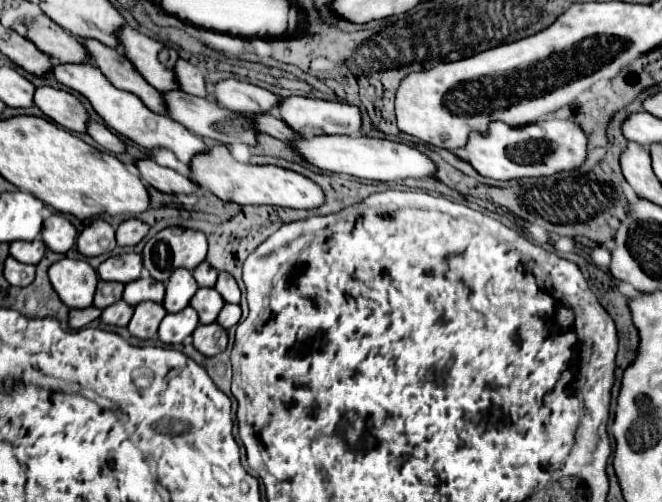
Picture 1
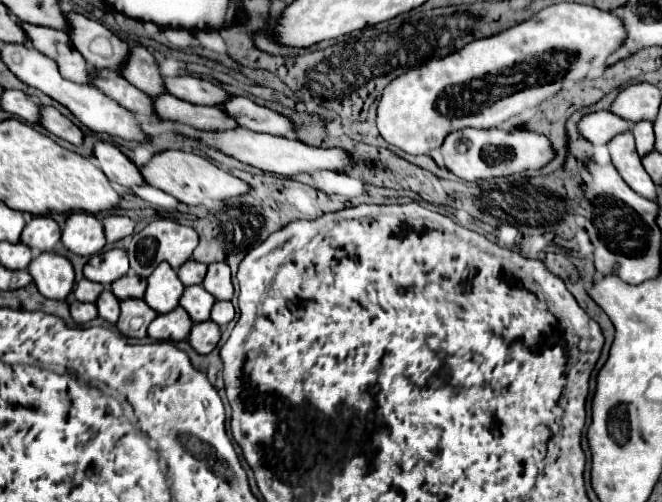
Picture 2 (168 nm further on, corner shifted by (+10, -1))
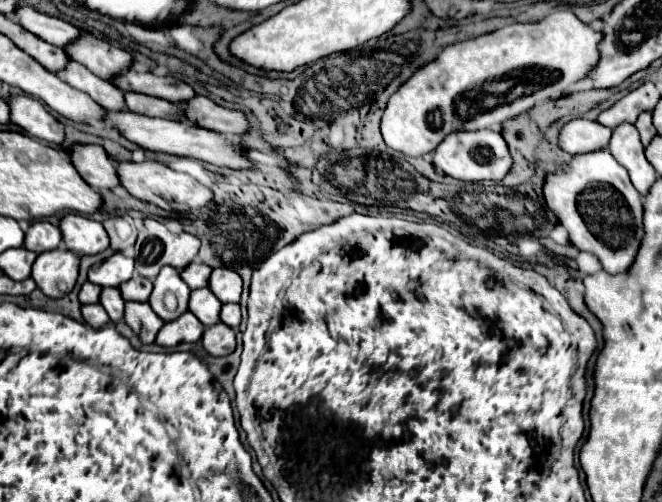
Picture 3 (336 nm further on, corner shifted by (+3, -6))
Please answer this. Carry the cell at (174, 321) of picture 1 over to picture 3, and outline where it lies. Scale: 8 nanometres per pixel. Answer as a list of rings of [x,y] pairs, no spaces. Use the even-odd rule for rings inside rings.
[[[184,312],[180,318],[166,322],[162,330],[158,332],[156,344],[160,346],[178,346],[182,342],[198,342],[202,338],[204,326],[196,322],[196,316],[192,312]]]

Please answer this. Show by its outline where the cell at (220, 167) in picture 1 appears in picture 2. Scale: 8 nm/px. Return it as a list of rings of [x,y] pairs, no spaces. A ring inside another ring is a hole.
[[[161,151],[157,153],[145,167],[141,167],[145,173],[145,181],[165,193],[171,193],[179,201],[187,205],[201,205],[209,199],[229,199],[229,197],[241,197],[251,191],[251,185],[233,173],[219,169],[213,165],[207,157],[201,157],[197,153],[183,153],[183,151]]]

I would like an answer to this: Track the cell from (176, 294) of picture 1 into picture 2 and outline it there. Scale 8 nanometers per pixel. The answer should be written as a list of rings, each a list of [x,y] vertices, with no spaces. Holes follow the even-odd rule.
[[[161,263],[147,281],[149,285],[143,299],[151,309],[155,309],[157,313],[169,313],[179,305],[185,285],[169,263]]]

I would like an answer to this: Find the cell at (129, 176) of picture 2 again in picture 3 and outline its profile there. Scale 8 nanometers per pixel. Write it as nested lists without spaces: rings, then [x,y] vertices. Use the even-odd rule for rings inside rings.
[[[74,144],[70,148],[70,160],[78,174],[92,188],[114,188],[116,186],[116,164],[108,158],[102,146]]]

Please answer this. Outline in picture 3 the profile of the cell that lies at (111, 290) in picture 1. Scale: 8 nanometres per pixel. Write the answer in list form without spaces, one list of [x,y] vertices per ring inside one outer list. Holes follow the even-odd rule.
[[[84,282],[84,286],[82,286],[82,290],[80,290],[80,294],[78,294],[78,300],[82,302],[82,304],[96,304],[98,302],[98,298],[100,298],[100,286],[96,286],[96,284],[92,284],[92,282]]]

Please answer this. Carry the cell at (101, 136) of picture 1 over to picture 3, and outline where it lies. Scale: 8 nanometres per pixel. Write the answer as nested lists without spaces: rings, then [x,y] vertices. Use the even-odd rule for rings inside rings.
[[[10,96],[8,100],[10,106],[10,122],[26,130],[30,136],[52,142],[52,144],[62,144],[64,140],[64,126],[48,112],[44,106],[30,96]]]

